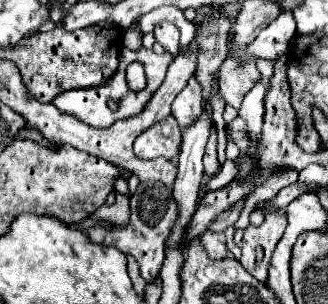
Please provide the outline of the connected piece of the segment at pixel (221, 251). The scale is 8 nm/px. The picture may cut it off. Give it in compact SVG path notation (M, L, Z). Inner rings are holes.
M203 234L201 242L203 242L209 258L213 258L213 260L227 258L227 246L225 246L225 238L221 234Z

